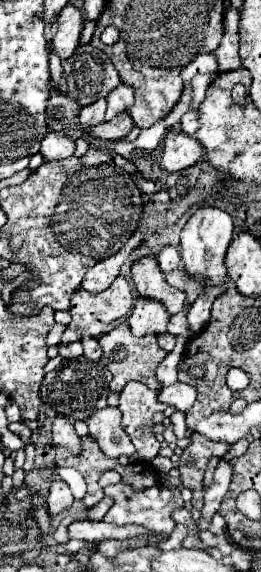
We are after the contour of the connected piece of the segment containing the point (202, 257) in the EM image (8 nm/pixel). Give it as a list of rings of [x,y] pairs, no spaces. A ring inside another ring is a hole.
[[[202,205],[202,207],[198,207],[190,215],[190,219],[186,221],[186,225],[182,229],[182,235],[180,235],[180,253],[182,253],[184,269],[192,277],[210,279],[210,285],[204,287],[206,289],[204,295],[200,295],[196,299],[196,303],[190,307],[190,311],[188,311],[188,331],[190,331],[190,337],[194,337],[196,333],[200,333],[200,329],[204,329],[204,325],[208,323],[208,317],[210,317],[212,301],[224,291],[224,281],[226,281],[224,255],[226,255],[226,249],[228,249],[228,245],[232,241],[232,235],[234,235],[232,217],[226,211],[216,209],[214,205]]]

